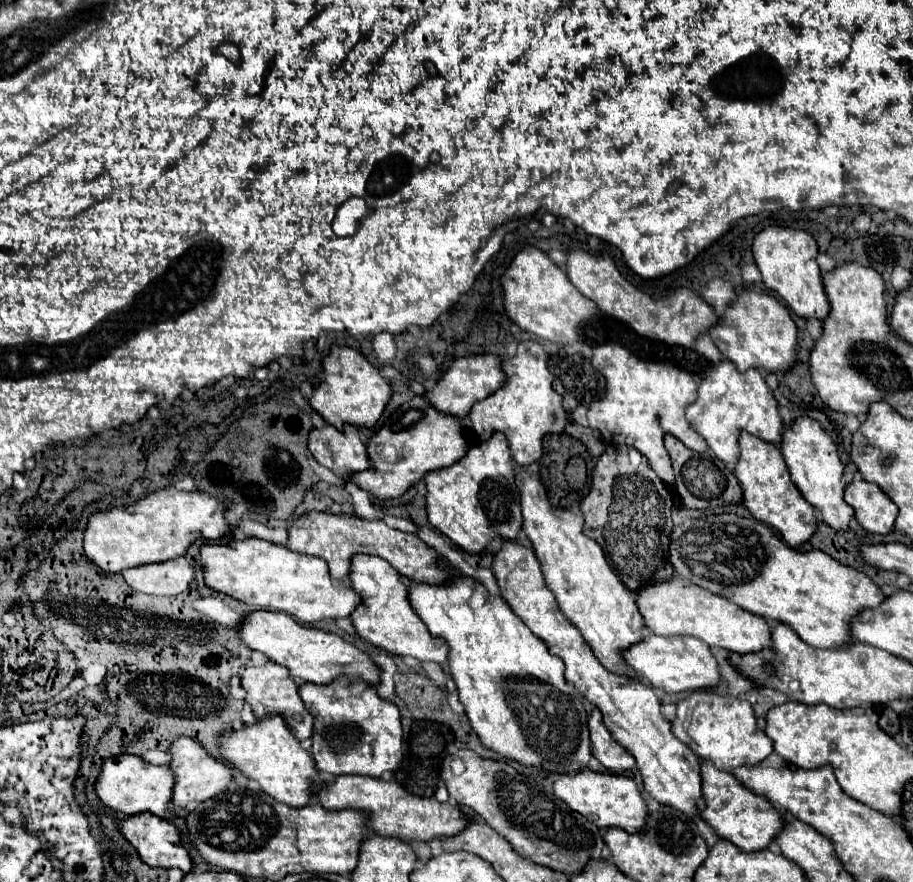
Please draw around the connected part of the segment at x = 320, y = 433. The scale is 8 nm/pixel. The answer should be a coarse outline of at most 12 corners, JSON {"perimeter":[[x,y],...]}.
{"perimeter":[[351,424],[309,432],[309,452],[339,478],[369,468]]}

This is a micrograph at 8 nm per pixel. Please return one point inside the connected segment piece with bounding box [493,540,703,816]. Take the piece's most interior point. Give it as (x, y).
(670, 771)

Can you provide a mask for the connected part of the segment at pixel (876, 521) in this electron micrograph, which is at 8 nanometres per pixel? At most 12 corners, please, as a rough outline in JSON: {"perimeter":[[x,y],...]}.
{"perimeter":[[865,480],[845,488],[855,520],[871,534],[889,534],[897,506]]}

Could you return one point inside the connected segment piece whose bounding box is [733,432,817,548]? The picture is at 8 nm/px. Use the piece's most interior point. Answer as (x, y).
(768, 493)

